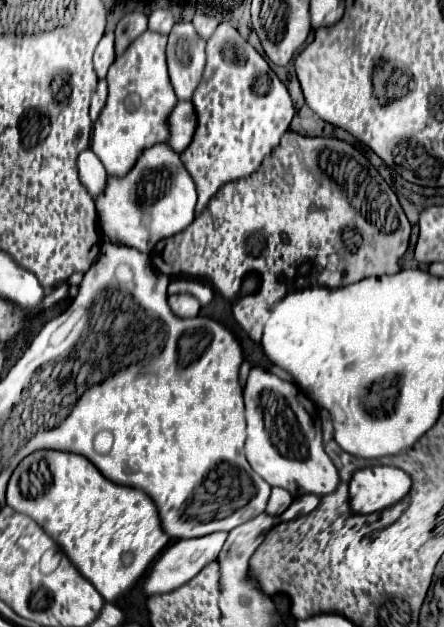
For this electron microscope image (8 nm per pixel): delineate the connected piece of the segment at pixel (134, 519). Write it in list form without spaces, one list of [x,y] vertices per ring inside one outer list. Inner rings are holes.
[[[43,450],[43,460],[47,462],[47,468],[51,472],[49,486],[37,494],[21,492],[21,486],[19,486],[21,474],[31,464],[31,458],[27,458],[15,468],[15,472],[9,480],[7,504],[15,512],[31,516],[43,530],[47,530],[47,534],[63,548],[63,552],[73,560],[73,564],[79,568],[79,572],[97,588],[97,592],[107,602],[115,602],[119,596],[123,596],[127,590],[131,590],[145,576],[151,562],[157,560],[157,556],[163,552],[163,548],[167,548],[167,544],[171,540],[161,528],[161,520],[159,520],[157,508],[153,508],[153,500],[143,490],[113,484],[85,456]]]

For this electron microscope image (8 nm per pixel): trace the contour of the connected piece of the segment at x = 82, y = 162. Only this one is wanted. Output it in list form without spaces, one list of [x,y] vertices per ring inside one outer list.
[[[87,148],[77,158],[77,170],[81,184],[87,188],[91,198],[97,200],[97,196],[101,196],[107,186],[107,170],[101,160]]]

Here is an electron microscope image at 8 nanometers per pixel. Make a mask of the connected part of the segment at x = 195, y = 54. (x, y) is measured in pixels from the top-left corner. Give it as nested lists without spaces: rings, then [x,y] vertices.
[[[177,22],[175,28],[169,34],[169,44],[167,44],[167,66],[169,66],[169,78],[175,88],[175,94],[179,100],[191,100],[193,92],[197,90],[203,68],[205,68],[205,40],[199,38],[191,22]]]

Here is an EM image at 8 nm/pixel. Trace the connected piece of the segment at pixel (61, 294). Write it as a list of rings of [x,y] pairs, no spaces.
[[[63,282],[61,286],[57,286],[57,288],[53,290],[53,294],[49,294],[49,296],[45,296],[45,300],[43,300],[43,304],[41,304],[41,308],[49,308],[49,306],[53,306],[55,302],[59,302],[59,300],[63,300],[63,298],[67,298],[67,294],[69,294],[69,286],[67,286],[67,282]]]

